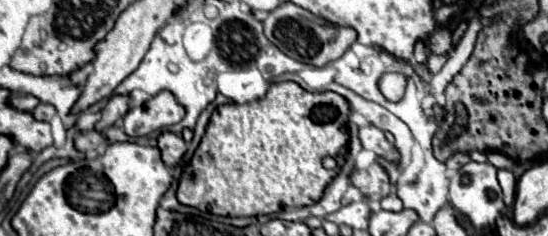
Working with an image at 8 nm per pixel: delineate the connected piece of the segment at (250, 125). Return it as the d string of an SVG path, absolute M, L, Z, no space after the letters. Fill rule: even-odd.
M293 81L271 83L267 95L253 103L219 105L211 113L207 131L179 183L177 199L183 205L191 205L201 211L209 209L215 215L229 217L269 215L281 211L283 207L313 205L323 197L323 189L335 179L349 153L347 119L349 103L341 95L333 91L309 93ZM325 157L333 157L337 167L325 169L321 163Z

